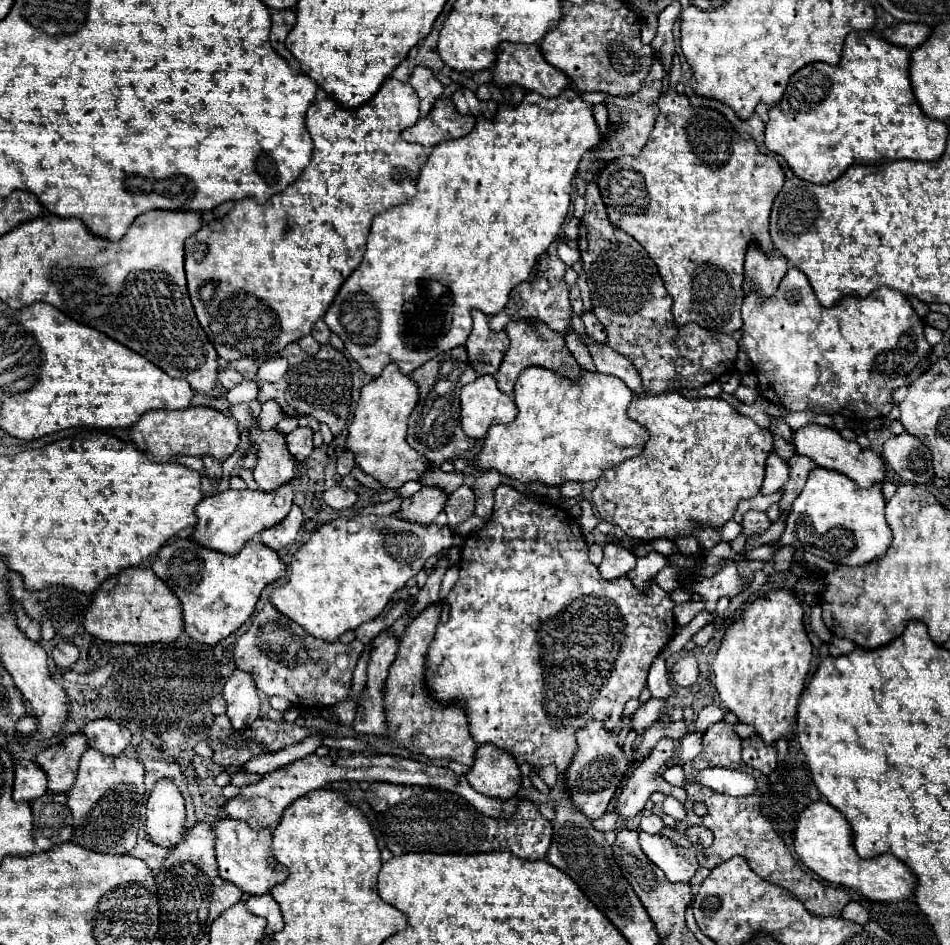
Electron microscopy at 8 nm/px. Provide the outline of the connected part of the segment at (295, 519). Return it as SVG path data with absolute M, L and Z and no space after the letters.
M293 505L289 515L279 525L269 527L267 531L259 533L257 539L261 543L265 543L267 547L271 547L271 549L283 549L283 547L287 547L289 543L295 541L295 535L299 531L301 523L303 523L303 513L301 513L301 509L297 505Z

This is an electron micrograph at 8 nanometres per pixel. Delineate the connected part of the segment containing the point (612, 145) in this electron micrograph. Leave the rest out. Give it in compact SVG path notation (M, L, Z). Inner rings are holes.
M655 53L653 55L653 65L651 65L651 71L647 73L647 79L643 81L643 87L635 93L635 95L609 95L605 99L605 105L609 109L609 131L605 135L607 143L605 147L601 149L601 153L585 153L581 163L579 163L579 175L587 181L593 179L593 175L587 175L587 171L591 173L591 163L595 159L603 159L603 161L611 161L615 157L621 157L621 155L639 155L639 151L643 149L643 143L647 143L651 131L653 131L653 123L659 115L659 105L657 105L657 99L661 95L661 87L663 87L663 77L665 77L665 67L661 63L661 55Z

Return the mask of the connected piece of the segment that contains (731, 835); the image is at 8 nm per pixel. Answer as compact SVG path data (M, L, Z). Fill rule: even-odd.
M687 783L685 785L687 791L687 801L685 811L687 817L683 821L677 821L675 827L663 827L661 835L669 837L673 843L679 843L683 847L691 847L691 843L685 839L683 831L691 825L705 825L713 831L715 841L709 849L699 849L697 851L697 859L701 867L713 869L719 863L741 855L749 861L751 869L763 877L765 881L771 881L787 891L791 891L799 901L803 901L803 905L813 913L813 915L841 915L841 909L851 901L851 893L847 889L841 887L833 887L825 881L821 881L819 877L815 877L811 871L807 871L805 867L799 867L799 861L791 855L791 851L787 849L787 845L783 843L783 839L779 837L779 833L773 829L773 825L763 817L761 813L761 795L749 795L749 797L729 797L723 793L717 793L705 785L699 783ZM695 801L703 801L707 805L707 815L699 817L693 813L691 805ZM705 853L705 855L703 855Z

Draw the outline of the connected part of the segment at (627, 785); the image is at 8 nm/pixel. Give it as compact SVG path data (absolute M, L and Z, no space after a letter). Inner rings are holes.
M661 739L655 745L655 749L651 751L651 755L625 777L619 799L617 799L621 817L629 819L629 817L637 815L645 807L645 803L653 791L661 791L665 795L671 795L673 787L657 773L673 755L675 755L673 741Z

